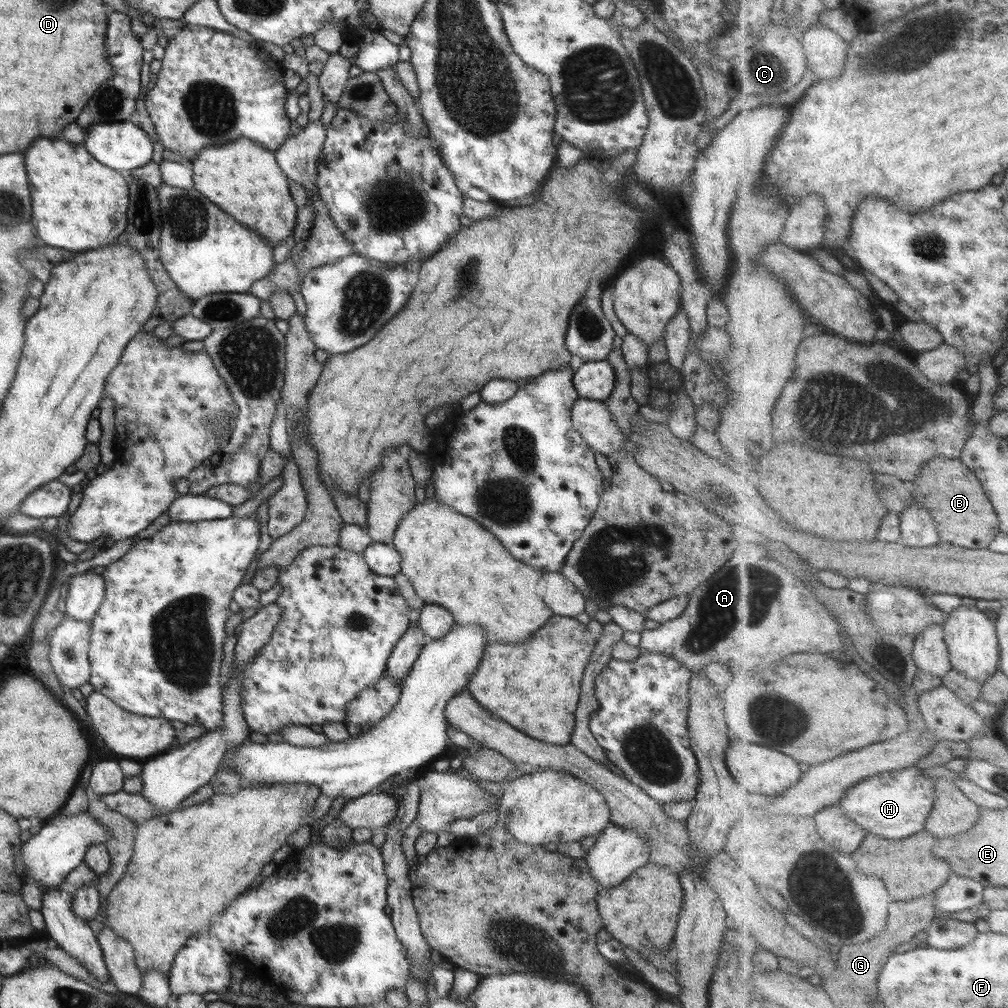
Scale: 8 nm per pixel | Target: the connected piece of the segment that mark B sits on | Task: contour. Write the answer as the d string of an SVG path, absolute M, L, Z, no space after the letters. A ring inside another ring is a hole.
M961 458L932 459L916 480L914 496L918 504L926 506L938 520L940 534L944 538L943 543L952 543L969 549L986 548L1000 534L1000 516L996 512L995 503L992 504L992 500L988 498L984 484L976 476L976 472L970 470Z

